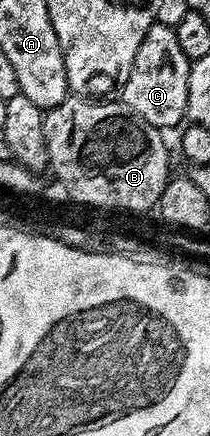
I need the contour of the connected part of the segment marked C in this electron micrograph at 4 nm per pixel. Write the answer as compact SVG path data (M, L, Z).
M153 21L146 37L142 39L142 45L138 47L138 56L134 56L130 80L126 80L122 88L124 105L138 116L142 116L146 124L154 124L161 128L176 125L179 127L185 121L188 112L191 67L192 63L189 62L186 52L182 52L178 44L176 27Z

